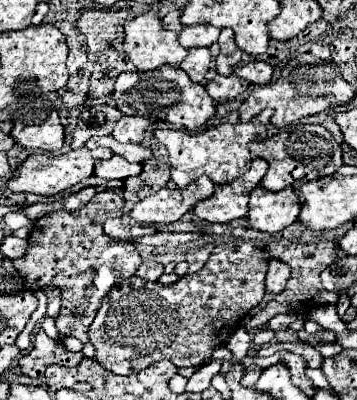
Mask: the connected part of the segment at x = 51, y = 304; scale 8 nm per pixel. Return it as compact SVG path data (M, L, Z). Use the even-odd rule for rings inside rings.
M46 286L46 296L48 296L48 312L46 316L56 318L60 312L60 292L54 286Z

